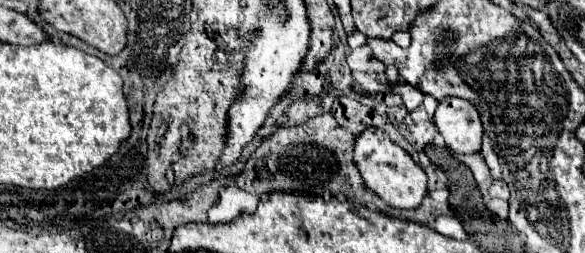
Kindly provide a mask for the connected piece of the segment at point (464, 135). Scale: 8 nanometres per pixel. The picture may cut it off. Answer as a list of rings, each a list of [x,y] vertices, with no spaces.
[[[444,98],[438,102],[434,124],[456,154],[476,154],[482,144],[482,122],[478,110],[464,98]]]

